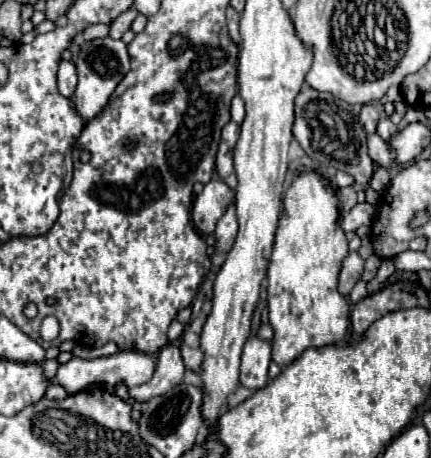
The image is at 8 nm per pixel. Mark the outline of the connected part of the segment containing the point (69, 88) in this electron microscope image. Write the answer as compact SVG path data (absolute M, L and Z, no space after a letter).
M63 60L59 64L59 72L57 72L57 86L59 92L67 98L73 98L75 86L77 86L77 72L75 72L75 64L69 60Z

